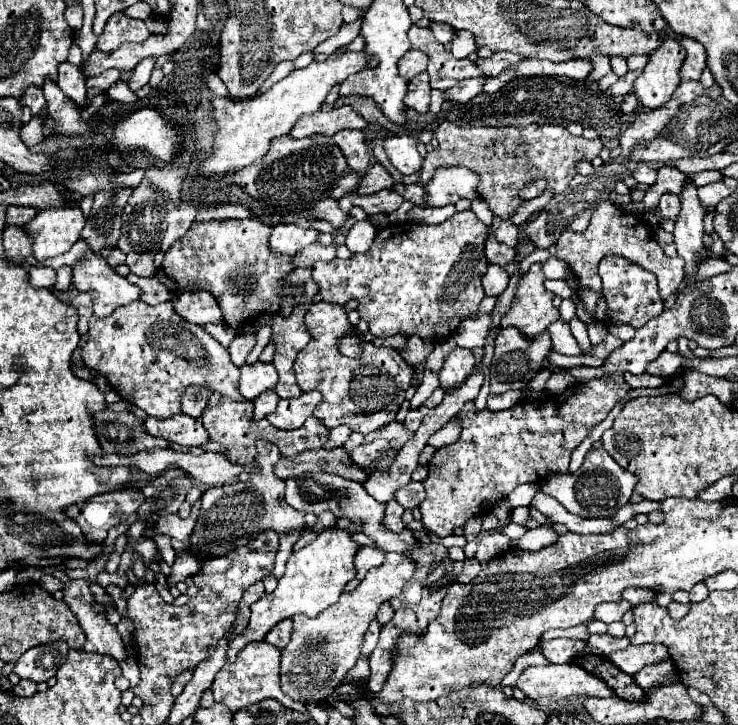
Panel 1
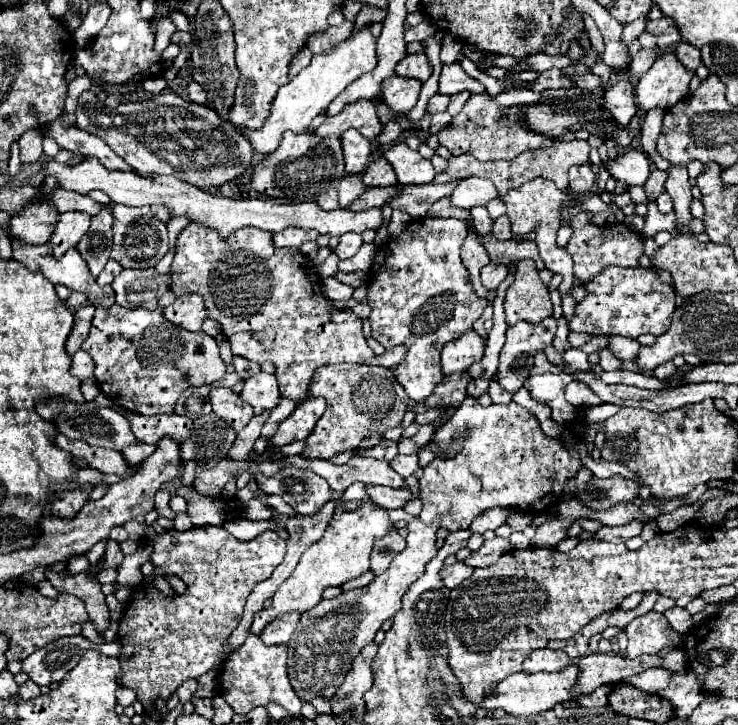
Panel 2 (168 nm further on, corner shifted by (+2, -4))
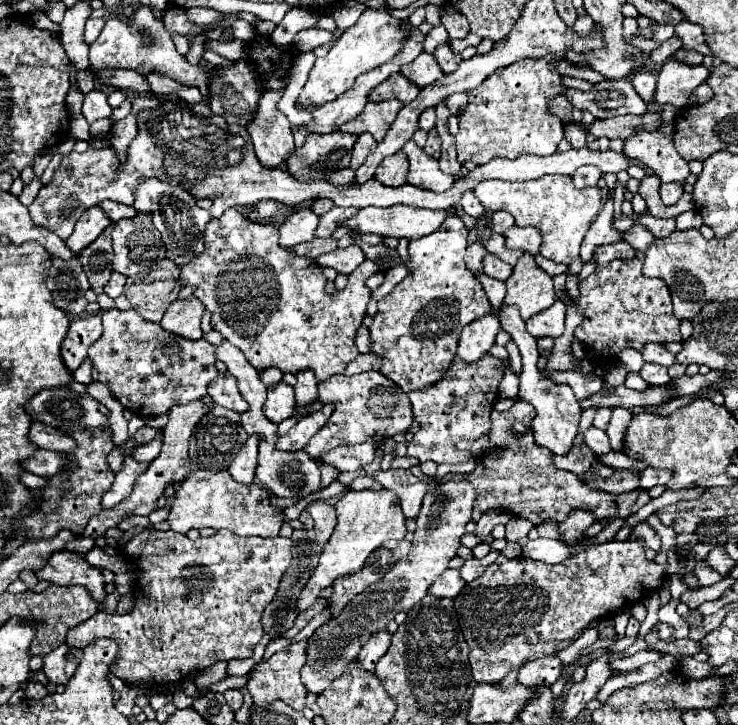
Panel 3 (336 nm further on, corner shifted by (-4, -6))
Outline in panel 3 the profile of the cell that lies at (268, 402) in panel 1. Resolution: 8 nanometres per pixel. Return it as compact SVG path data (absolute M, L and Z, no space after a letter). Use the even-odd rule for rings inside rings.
M251 435L243 449L237 453L233 463L229 465L229 473L237 483L251 485L255 479L255 467L257 467L257 445L259 445L259 435Z

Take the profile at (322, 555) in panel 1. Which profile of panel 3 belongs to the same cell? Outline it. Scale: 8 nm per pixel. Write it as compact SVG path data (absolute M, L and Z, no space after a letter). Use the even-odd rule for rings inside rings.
M347 489L343 497L335 503L337 525L327 545L323 547L319 565L313 569L307 585L301 589L301 599L297 599L297 613L303 613L313 605L323 587L329 587L339 577L355 575L363 569L367 557L389 539L405 539L405 515L399 507L397 497L391 491L351 491Z

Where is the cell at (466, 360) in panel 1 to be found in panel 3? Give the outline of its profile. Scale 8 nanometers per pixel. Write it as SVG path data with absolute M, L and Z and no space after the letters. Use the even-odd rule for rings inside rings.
M485 315L483 319L469 323L469 327L465 327L465 331L461 333L455 355L465 363L473 363L473 359L489 353L489 349L495 345L495 335L499 333L499 329L501 323L493 315Z

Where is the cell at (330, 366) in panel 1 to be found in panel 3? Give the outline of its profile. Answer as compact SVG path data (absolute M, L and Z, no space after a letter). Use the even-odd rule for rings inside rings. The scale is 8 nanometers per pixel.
M379 371L357 373L351 377L333 375L327 381L321 381L319 403L333 403L335 411L329 417L329 423L325 423L325 427L321 427L321 431L305 445L311 459L319 459L323 451L333 451L337 447L351 447L359 443L381 445L385 437L407 433L413 423L409 395Z

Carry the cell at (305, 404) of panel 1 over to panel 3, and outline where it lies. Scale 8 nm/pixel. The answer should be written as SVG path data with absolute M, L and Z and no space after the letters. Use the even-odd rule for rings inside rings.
M323 405L319 411L309 413L307 417L297 421L297 425L293 429L289 429L287 435L277 439L277 449L283 449L283 451L303 449L307 445L307 441L327 423L331 413L333 413L333 405Z

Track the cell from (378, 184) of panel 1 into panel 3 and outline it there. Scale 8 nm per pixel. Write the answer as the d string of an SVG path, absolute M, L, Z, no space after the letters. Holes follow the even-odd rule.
M399 151L397 155L391 155L381 161L381 165L375 171L375 179L389 187L403 185L407 179L407 167L409 167L409 163L407 163L405 155Z

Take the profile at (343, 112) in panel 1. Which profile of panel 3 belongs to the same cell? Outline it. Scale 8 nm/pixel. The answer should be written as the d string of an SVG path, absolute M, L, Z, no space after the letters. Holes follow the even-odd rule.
M369 101L365 105L365 111L361 115L357 115L355 119L347 121L345 125L339 127L341 133L371 133L377 141L381 141L385 137L385 133L389 131L391 123L395 121L397 113L401 109L401 103L397 101L379 101L373 103Z

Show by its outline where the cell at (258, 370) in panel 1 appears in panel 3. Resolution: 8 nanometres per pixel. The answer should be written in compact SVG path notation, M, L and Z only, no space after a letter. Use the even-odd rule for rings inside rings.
M273 383L267 387L267 399L265 399L265 417L273 423L281 423L283 419L293 415L293 405L295 405L295 395L293 387L287 383Z

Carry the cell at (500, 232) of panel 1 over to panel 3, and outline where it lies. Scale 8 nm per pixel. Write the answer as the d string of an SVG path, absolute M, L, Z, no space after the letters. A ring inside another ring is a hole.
M497 211L497 213L491 215L491 229L499 235L505 235L505 231L513 225L515 225L515 219L505 211Z

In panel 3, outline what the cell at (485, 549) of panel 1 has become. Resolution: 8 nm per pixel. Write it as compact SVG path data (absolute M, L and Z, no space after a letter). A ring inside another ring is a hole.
M491 549L489 551L489 555L487 557L483 557L483 559L469 559L469 561L465 561L465 565L461 567L461 577L463 577L463 581L473 581L477 575L481 575L491 563L495 563L495 559L501 555L501 551L495 551L495 549Z

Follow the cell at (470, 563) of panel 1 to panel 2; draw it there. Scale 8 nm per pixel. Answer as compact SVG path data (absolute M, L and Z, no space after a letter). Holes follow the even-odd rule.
M455 563L455 565L443 565L441 569L441 579L443 579L443 585L447 585L447 589L455 589L461 581L465 581L469 575L471 575L471 567L467 567L465 563Z

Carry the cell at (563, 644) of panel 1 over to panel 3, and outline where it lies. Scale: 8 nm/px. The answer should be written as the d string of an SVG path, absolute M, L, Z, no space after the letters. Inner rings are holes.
M549 655L549 657L541 657L535 659L531 663L527 663L525 667L519 669L517 681L521 685L553 685L563 673L563 663L559 661L557 655Z

